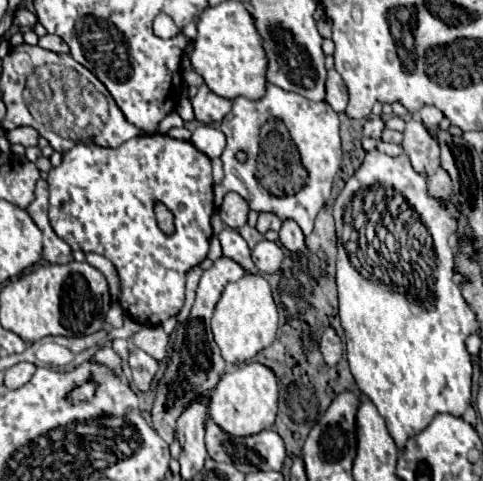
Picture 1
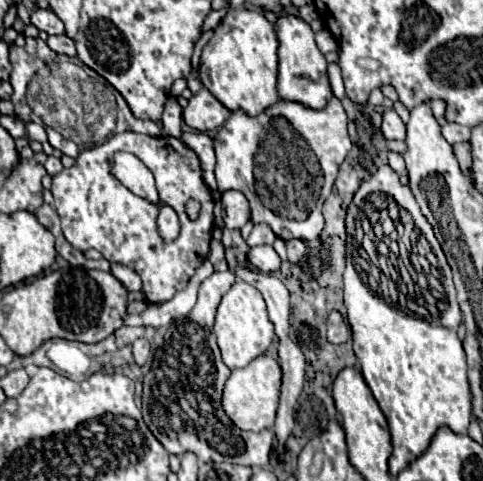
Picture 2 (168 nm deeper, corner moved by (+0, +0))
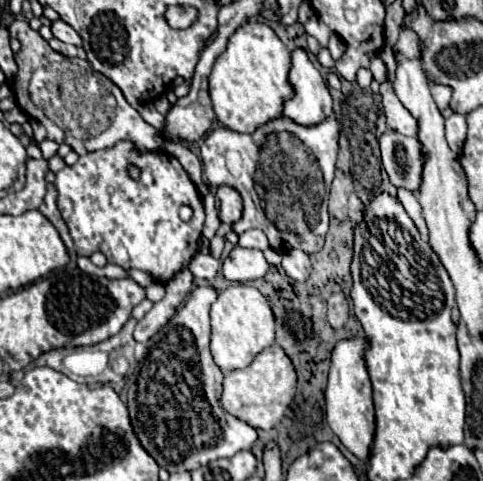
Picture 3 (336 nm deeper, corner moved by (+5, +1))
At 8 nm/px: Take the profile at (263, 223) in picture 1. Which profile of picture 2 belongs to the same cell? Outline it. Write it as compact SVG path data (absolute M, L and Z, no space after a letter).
M256 224L254 230L248 236L248 246L258 246L258 244L274 244L276 236L268 224Z

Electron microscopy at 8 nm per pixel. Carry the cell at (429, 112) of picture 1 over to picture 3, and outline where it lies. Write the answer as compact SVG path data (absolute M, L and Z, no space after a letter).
M431 83L431 95L433 95L433 99L435 99L435 103L437 103L437 107L439 107L441 111L445 111L445 109L449 107L451 93L453 93L451 87L439 85L439 83Z

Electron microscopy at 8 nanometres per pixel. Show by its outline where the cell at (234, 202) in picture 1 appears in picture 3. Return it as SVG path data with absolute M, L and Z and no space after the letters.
M219 187L215 193L215 205L219 211L219 219L223 223L235 223L243 215L241 195L233 187Z

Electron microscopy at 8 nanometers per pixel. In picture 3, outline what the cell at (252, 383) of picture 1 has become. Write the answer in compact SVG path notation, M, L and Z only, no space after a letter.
M275 343L267 349L263 349L251 365L245 369L237 369L225 375L223 383L223 395L221 395L221 405L233 413L237 419L243 419L255 429L271 431L285 415L285 409L293 401L297 391L297 373L287 357L287 353Z

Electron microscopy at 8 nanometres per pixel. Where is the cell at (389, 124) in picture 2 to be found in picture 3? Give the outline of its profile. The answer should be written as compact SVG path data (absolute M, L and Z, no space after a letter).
M389 75L379 85L379 93L383 97L383 107L385 107L385 115L387 115L387 127L391 127L391 129L395 129L395 131L399 131L403 135L415 137L417 131L419 131L417 119L397 99L397 95L393 91L393 83L389 81Z

